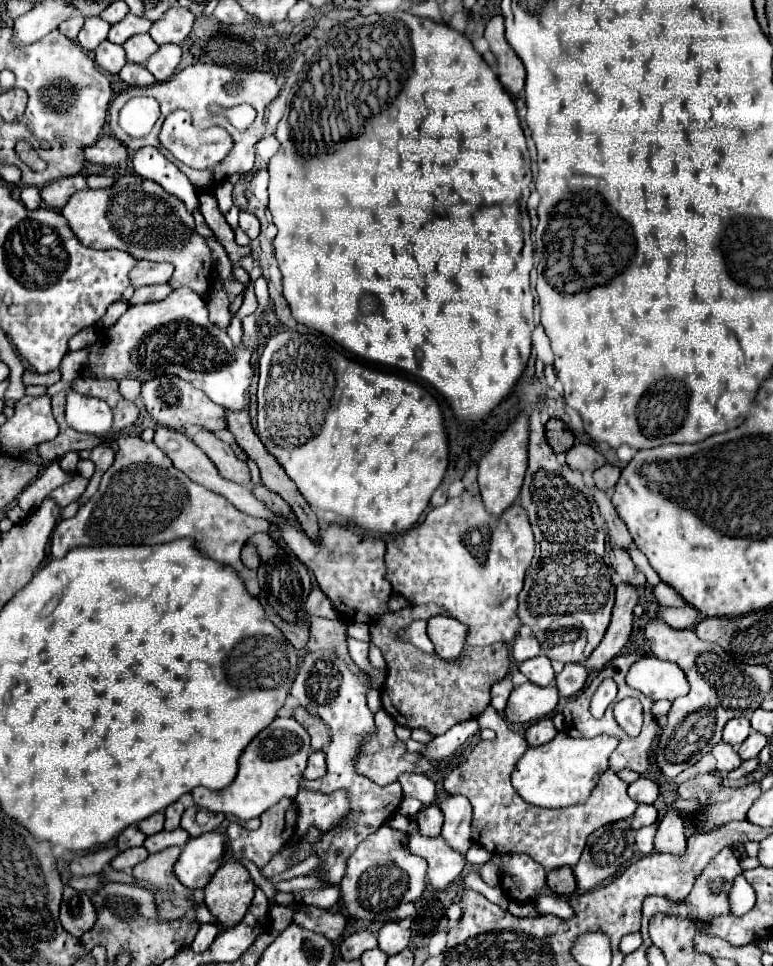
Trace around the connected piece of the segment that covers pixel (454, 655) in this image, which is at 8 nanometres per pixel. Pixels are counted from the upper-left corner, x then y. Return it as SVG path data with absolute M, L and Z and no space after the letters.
M443 615L431 617L427 621L427 633L435 645L435 653L441 659L453 663L465 655L469 627L463 625L461 621L453 617L443 617Z

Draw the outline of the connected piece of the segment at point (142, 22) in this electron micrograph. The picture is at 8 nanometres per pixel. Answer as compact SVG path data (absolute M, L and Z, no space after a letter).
M129 13L123 21L111 25L111 31L109 31L107 39L113 41L113 43L117 43L117 45L121 45L121 43L125 43L129 37L133 37L137 33L147 33L151 25L153 23L149 23L149 19L137 17L137 15L131 15Z

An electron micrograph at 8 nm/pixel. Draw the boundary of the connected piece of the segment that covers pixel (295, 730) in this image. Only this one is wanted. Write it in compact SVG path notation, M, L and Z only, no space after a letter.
M277 717L243 751L243 755L239 759L237 777L229 787L225 787L221 791L197 787L191 791L191 795L199 807L205 807L209 811L221 811L225 815L231 813L243 821L259 817L263 811L267 811L279 799L283 799L283 797L295 799L309 755L311 755L309 733L293 717Z

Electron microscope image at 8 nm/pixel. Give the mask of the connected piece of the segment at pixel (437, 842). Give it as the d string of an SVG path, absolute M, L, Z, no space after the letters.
M415 833L409 837L409 849L429 863L427 877L435 889L449 887L465 867L465 857L449 847L443 837L423 837Z

